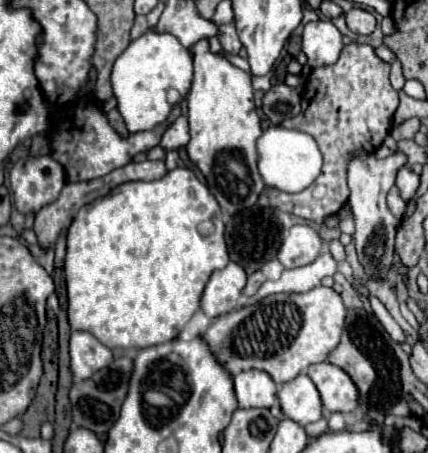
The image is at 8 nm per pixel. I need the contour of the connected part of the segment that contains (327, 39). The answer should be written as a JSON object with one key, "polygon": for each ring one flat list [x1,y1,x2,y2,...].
{"polygon":[[318,19,306,23,302,33,302,51,308,57,308,65,302,69,302,75,306,77,314,67,336,63,342,47,342,33,332,21]]}

